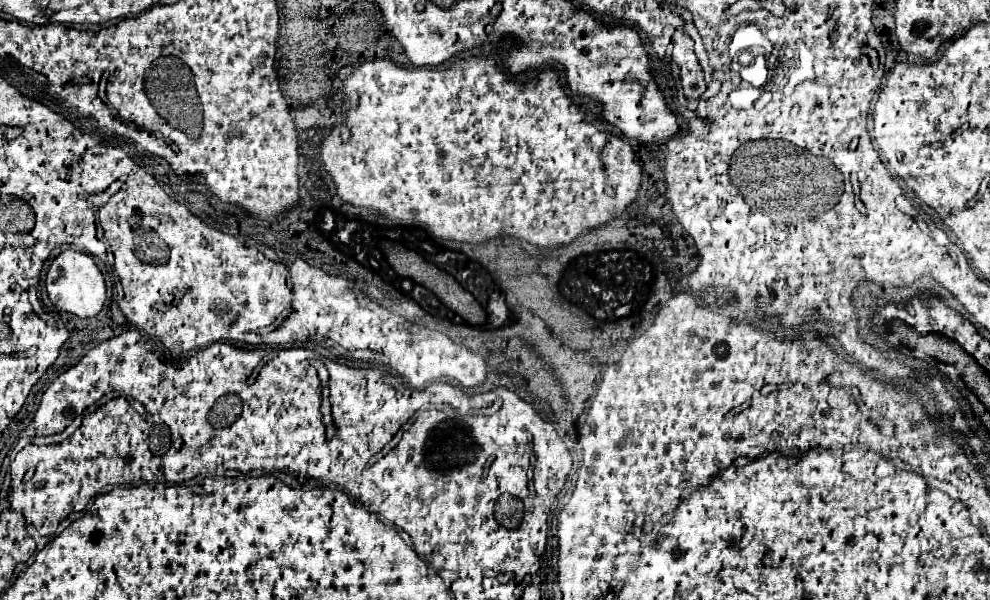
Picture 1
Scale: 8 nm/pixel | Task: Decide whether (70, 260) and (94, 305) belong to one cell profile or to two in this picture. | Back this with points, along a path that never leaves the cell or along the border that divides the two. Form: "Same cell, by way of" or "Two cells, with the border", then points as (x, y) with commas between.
Same cell, by way of (83, 283)

